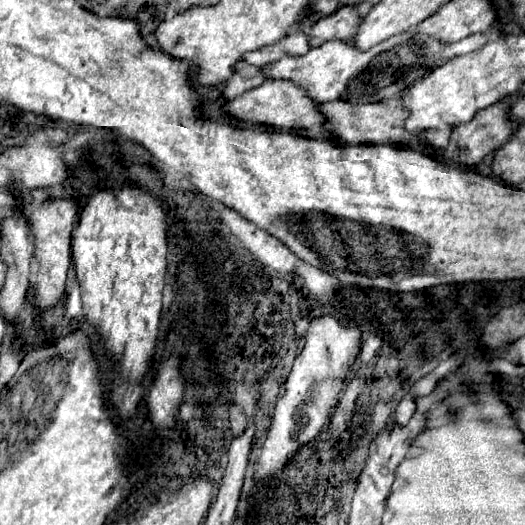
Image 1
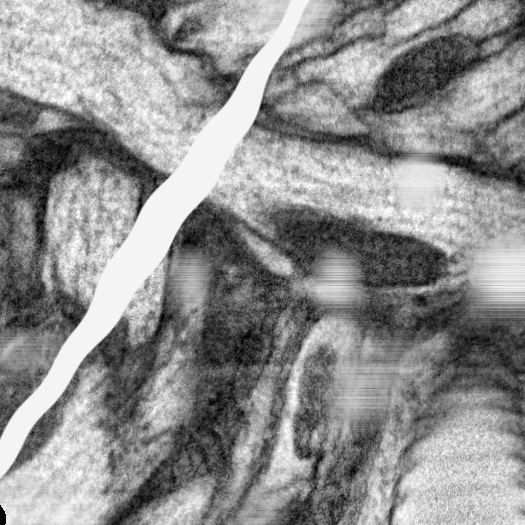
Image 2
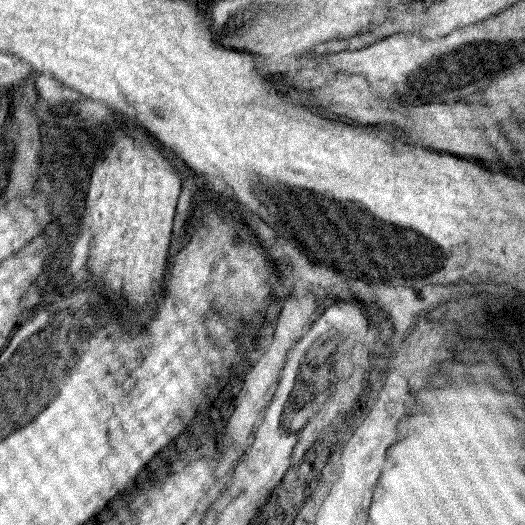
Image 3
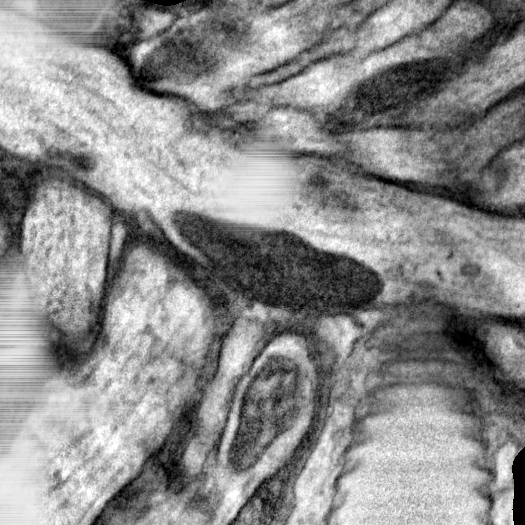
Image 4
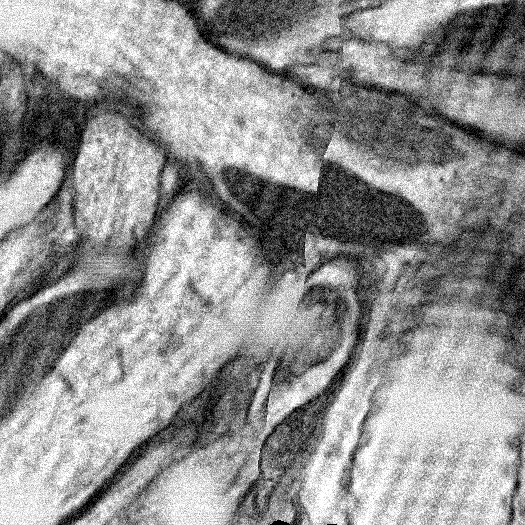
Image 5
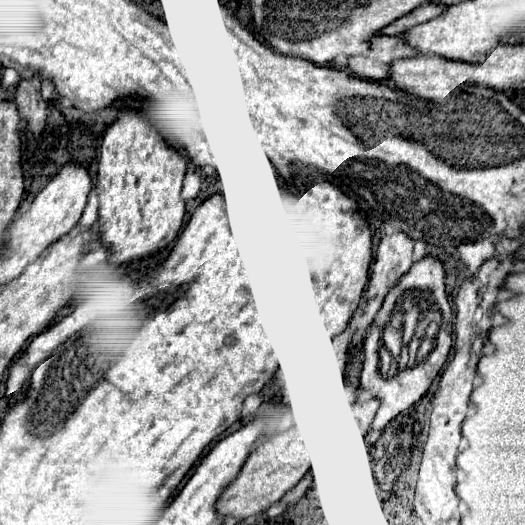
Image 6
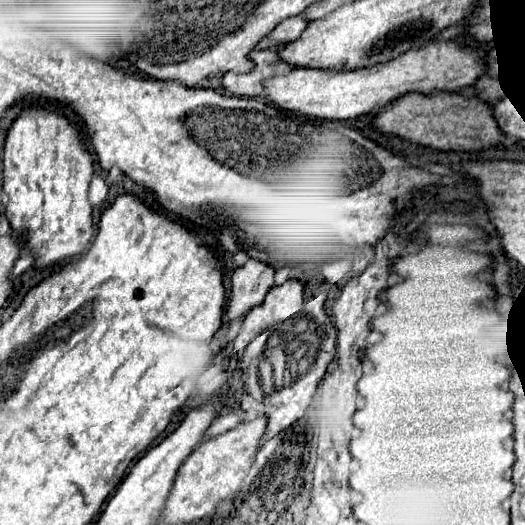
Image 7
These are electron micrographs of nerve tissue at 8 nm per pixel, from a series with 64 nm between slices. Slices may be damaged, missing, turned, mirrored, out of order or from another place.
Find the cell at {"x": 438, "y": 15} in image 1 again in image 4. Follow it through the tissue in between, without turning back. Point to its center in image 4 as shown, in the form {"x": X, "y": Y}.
{"x": 465, "y": 21}

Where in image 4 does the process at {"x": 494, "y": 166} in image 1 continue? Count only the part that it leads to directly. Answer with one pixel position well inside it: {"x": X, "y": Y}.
{"x": 522, "y": 174}

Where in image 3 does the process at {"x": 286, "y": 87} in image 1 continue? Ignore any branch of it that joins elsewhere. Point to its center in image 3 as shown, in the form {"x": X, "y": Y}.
{"x": 348, "y": 97}

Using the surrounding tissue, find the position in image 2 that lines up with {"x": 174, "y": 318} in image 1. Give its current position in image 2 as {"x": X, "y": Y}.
{"x": 174, "y": 325}

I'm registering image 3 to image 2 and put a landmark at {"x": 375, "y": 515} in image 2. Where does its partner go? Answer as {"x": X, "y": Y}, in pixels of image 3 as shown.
{"x": 353, "y": 501}

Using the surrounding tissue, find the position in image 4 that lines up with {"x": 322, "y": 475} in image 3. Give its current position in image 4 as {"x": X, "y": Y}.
{"x": 276, "y": 509}

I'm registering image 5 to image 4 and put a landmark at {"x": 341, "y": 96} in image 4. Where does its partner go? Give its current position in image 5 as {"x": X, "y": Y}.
{"x": 407, "y": 34}

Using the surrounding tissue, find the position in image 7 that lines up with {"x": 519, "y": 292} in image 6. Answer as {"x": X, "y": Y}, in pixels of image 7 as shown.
{"x": 403, "y": 304}

